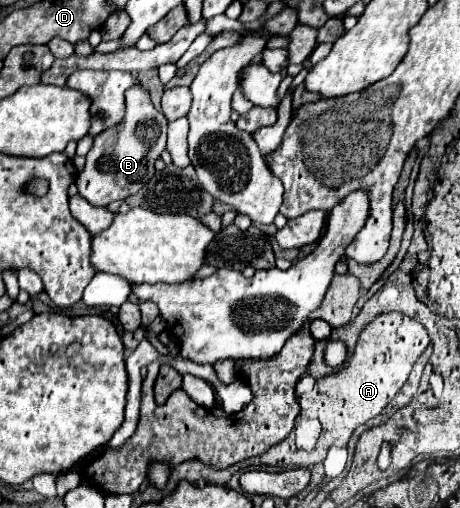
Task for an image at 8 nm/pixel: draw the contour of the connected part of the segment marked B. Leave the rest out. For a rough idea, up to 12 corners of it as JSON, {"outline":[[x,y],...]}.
{"outline":[[126,92],[94,138],[78,194],[108,206],[140,192],[166,150],[166,116]]}

